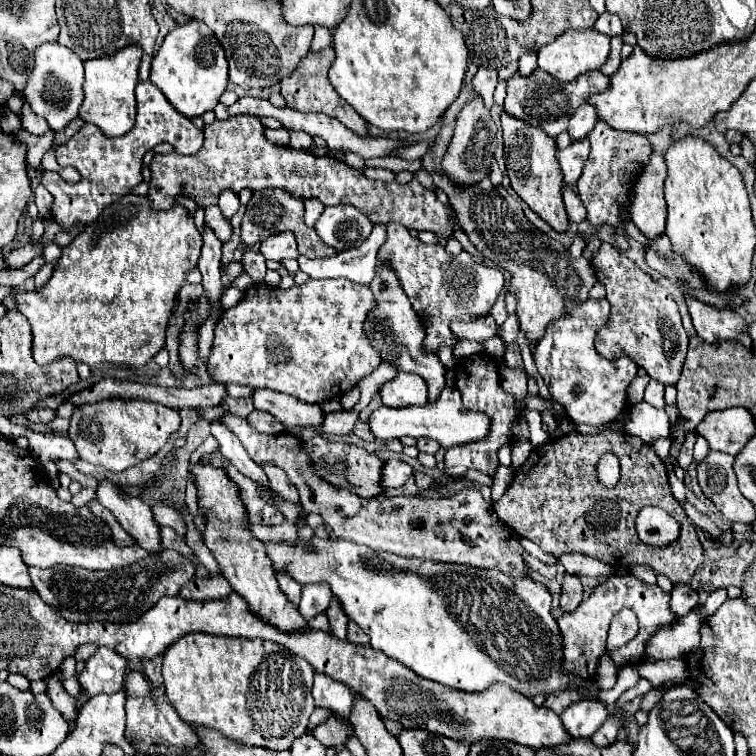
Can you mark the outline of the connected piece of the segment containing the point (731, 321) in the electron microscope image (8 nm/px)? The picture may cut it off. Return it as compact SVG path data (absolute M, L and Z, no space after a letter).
M686 298L694 328L700 338L706 342L742 342L747 348L752 347L752 338L746 334L746 320L734 310L718 310L694 298Z

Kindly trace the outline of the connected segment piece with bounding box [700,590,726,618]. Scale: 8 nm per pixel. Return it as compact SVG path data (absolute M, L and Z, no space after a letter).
M716 590L716 592L712 592L712 594L708 596L708 600L700 606L702 616L704 616L704 618L712 616L712 614L724 604L724 600L726 600L726 590Z

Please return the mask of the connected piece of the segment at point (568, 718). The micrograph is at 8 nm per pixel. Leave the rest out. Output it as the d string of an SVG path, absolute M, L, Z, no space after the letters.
M582 700L572 704L562 716L562 726L570 738L592 738L606 720L606 708L600 700Z

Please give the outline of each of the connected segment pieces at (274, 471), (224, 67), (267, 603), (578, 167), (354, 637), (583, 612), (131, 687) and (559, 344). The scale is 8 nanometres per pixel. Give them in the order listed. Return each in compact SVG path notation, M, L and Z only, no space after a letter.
M264 466L264 472L268 476L270 488L278 494L278 498L286 500L286 502L294 502L298 504L298 490L294 490L294 484L290 482L290 478L286 478L286 474L282 474L282 470L278 470L276 466Z
M190 20L184 26L176 26L164 38L158 54L152 58L150 82L162 90L166 100L186 118L194 120L208 110L214 110L222 92L228 86L228 62L222 46L210 34L204 22Z
M200 462L194 466L194 480L198 490L198 506L200 512L206 516L206 534L204 544L220 564L220 570L224 578L232 584L232 588L248 602L250 612L260 618L262 622L278 628L284 634L292 632L304 632L308 628L306 620L298 612L296 606L290 606L286 602L286 596L282 594L276 574L272 568L272 562L266 554L266 548L260 540L256 540L250 530L246 528L248 516L244 512L244 504L238 496L238 488L228 482L224 470L218 470L214 466L202 466Z
M584 138L584 140L572 142L568 148L558 152L558 162L560 162L562 176L564 176L566 184L576 184L576 180L580 178L586 158L588 158L588 150L590 150L590 146Z
M350 622L350 624L348 624L348 642L352 642L352 644L362 644L362 646L368 644L366 634L360 630L360 626L358 626L356 622Z
M612 574L612 576L606 578L606 582L598 584L592 590L590 598L584 600L574 612L564 614L564 616L560 616L556 620L558 628L560 628L560 634L562 634L562 648L564 648L562 670L564 672L580 674L584 680L592 680L596 676L598 660L606 654L606 638L608 638L610 620L622 608L630 608L630 610L636 612L636 616L640 620L640 630L638 630L638 634L626 646L610 652L610 660L614 662L614 666L618 670L622 670L624 666L636 664L636 662L644 662L648 640L660 628L670 626L670 624L674 624L678 620L678 616L670 610L670 594L664 592L658 584L650 586L650 584L638 580L632 574Z
M140 672L126 676L126 694L150 694L150 682Z
M590 298L582 306L578 306L578 310L574 310L574 314L568 314L566 318L560 318L558 322L552 322L546 328L544 338L534 348L534 360L536 360L536 368L538 368L540 376L544 378L554 402L558 402L566 410L566 416L574 424L598 426L598 424L604 424L604 422L610 422L610 420L618 418L624 412L624 408L628 408L626 390L638 374L636 362L630 356L620 356L618 360L608 360L604 356L600 356L594 348L596 332L604 326L608 316L610 316L610 304L606 302L606 298L602 298L602 300L592 300Z

